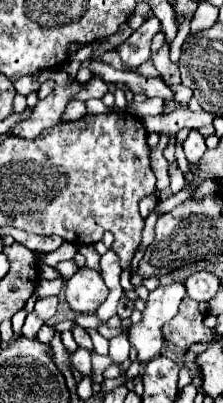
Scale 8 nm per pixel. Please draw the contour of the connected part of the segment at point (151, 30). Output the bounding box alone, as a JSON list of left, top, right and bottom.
[116,16,160,68]

